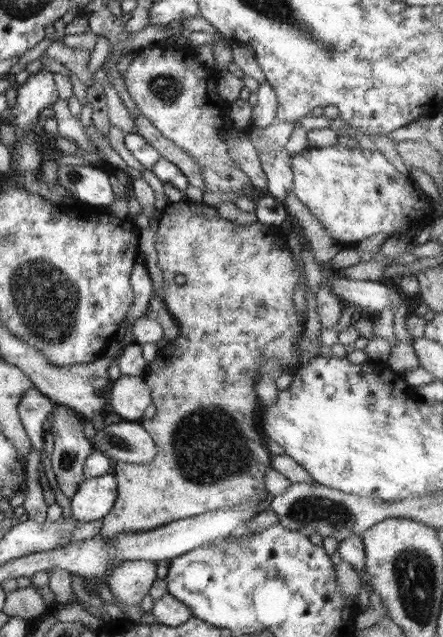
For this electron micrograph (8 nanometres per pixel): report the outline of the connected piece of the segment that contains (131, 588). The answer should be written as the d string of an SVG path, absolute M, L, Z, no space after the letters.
M125 561L112 569L107 586L114 599L124 605L138 605L157 580L158 562Z

